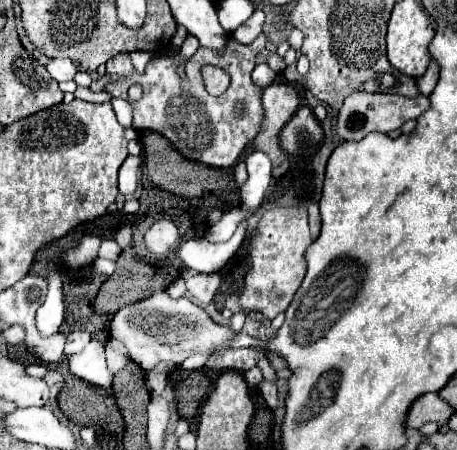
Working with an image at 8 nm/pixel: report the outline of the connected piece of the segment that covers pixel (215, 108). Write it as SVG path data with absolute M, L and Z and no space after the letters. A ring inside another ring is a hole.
M261 33L253 43L243 45L237 43L237 39L229 37L225 43L223 53L209 51L207 47L199 47L197 53L187 59L185 65L185 79L179 77L177 73L177 55L173 53L155 53L147 67L145 73L139 75L131 63L129 53L113 55L107 61L107 75L117 75L111 85L107 85L107 91L113 97L125 99L127 91L133 83L139 83L143 87L143 97L139 101L129 101L133 107L133 129L135 131L155 131L159 135L165 135L179 151L191 161L199 161L211 167L223 167L229 169L241 155L247 143L251 143L259 131L259 123L263 119L263 107L261 107L261 93L263 89L253 85L251 81L251 71L255 67L255 59L259 53L265 51L267 37ZM211 63L221 69L225 69L231 77L229 89L213 97L205 91L203 79L201 79L201 65Z

